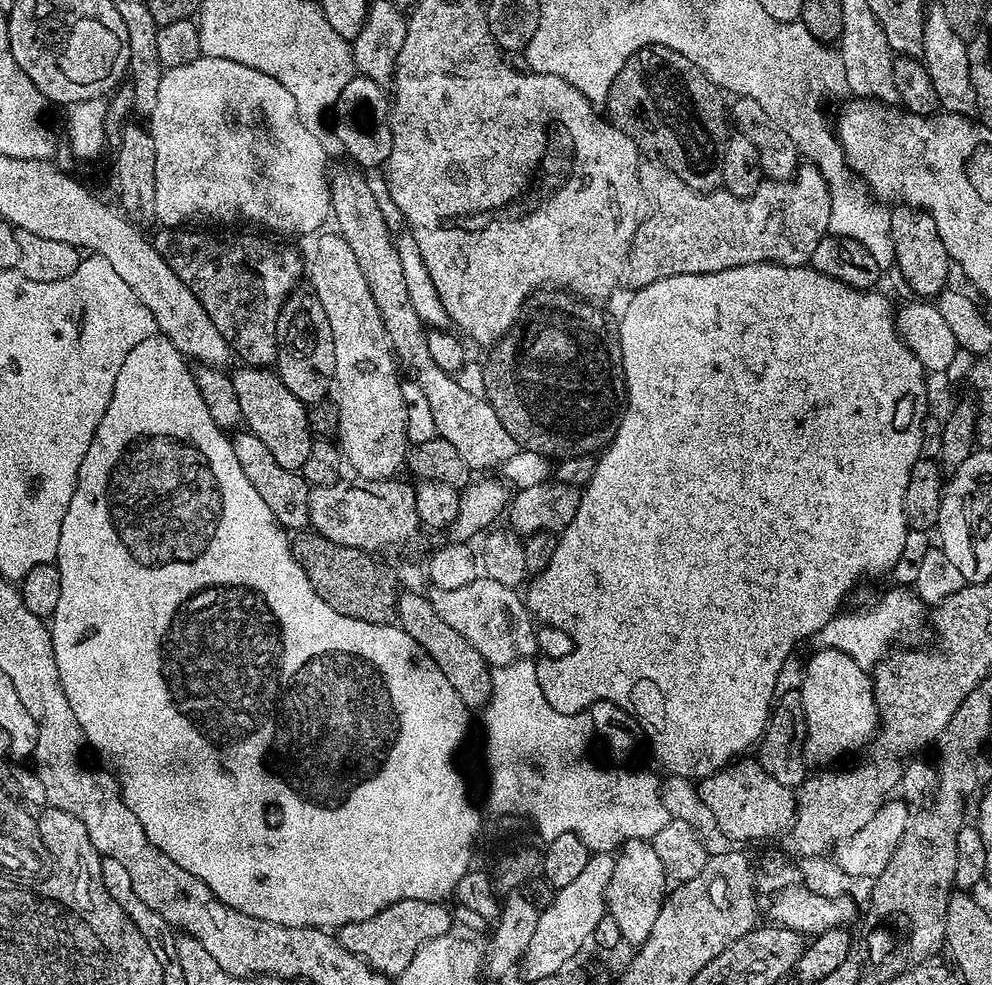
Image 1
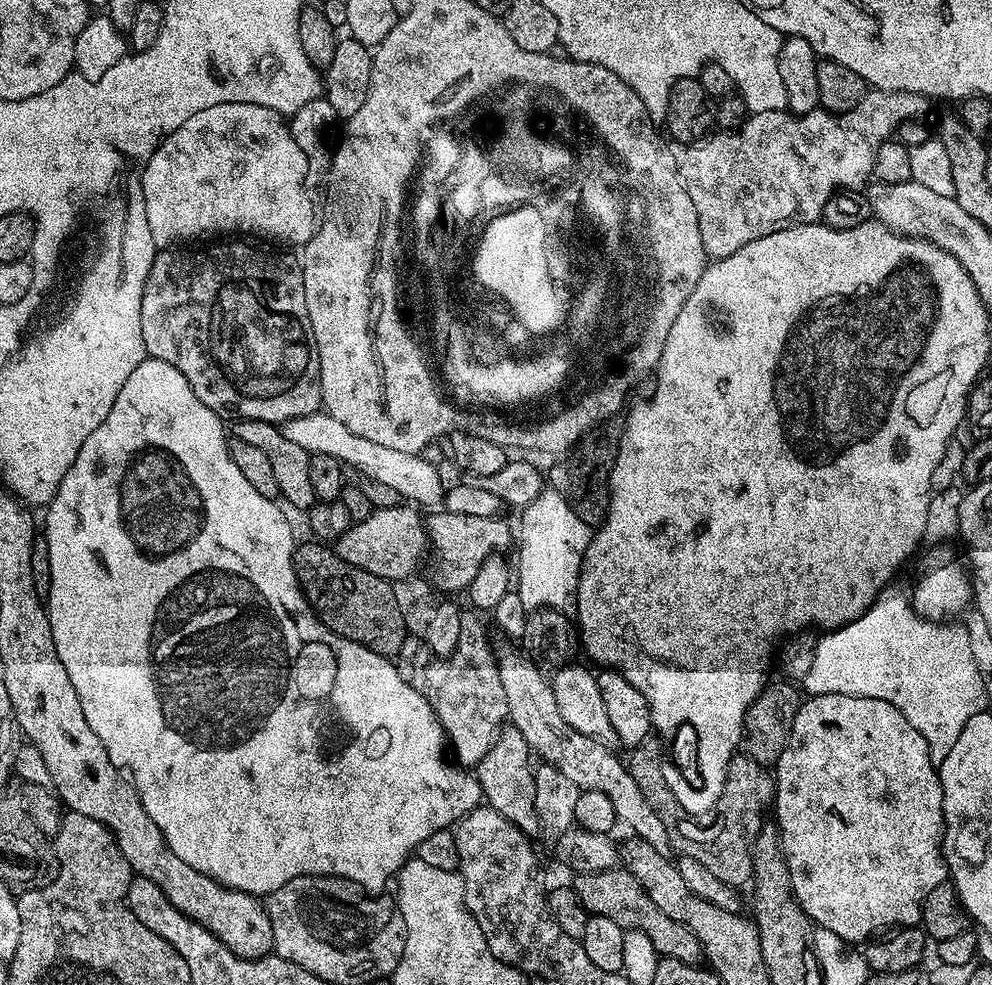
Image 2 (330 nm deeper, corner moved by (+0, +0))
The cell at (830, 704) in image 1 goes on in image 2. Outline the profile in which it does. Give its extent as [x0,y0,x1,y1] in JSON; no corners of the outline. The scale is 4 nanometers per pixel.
[774,692,948,946]

